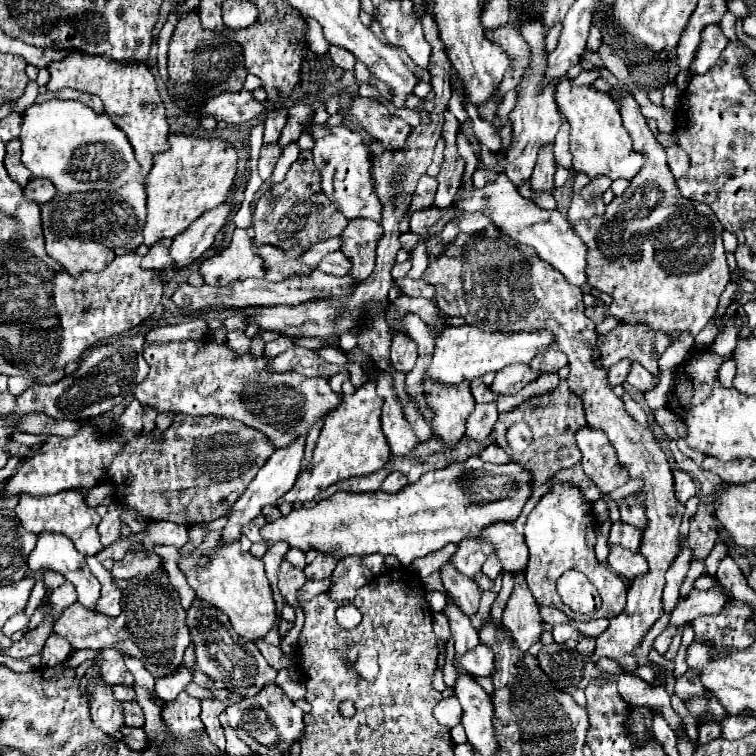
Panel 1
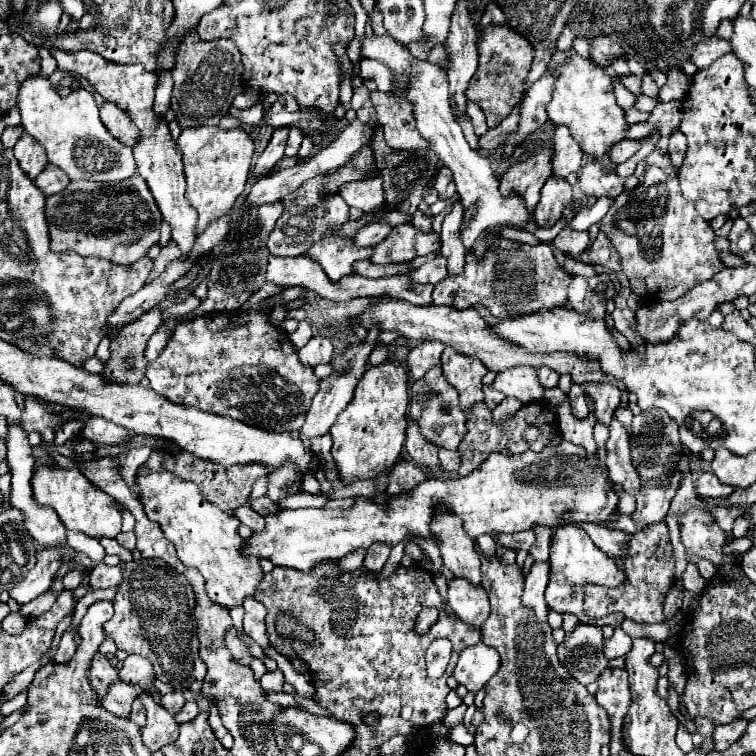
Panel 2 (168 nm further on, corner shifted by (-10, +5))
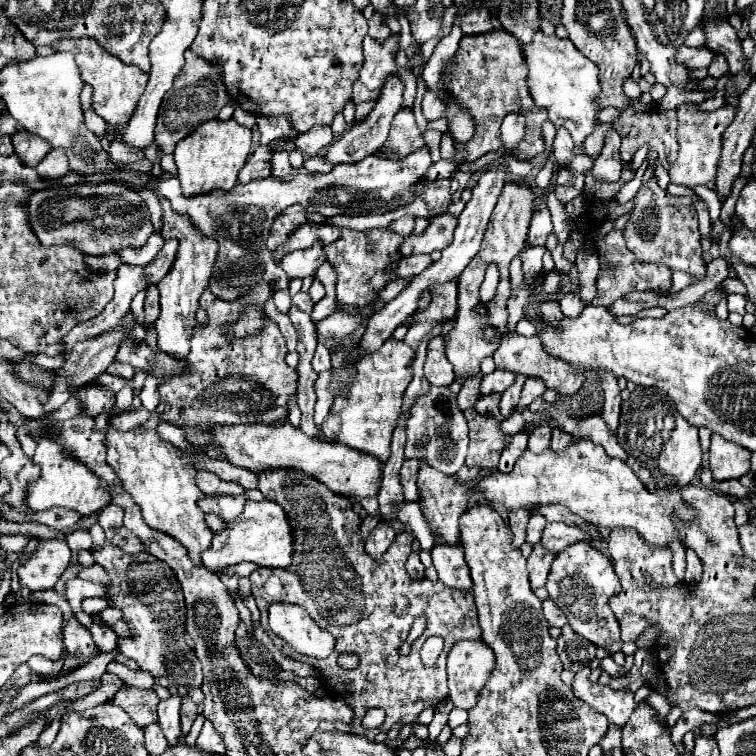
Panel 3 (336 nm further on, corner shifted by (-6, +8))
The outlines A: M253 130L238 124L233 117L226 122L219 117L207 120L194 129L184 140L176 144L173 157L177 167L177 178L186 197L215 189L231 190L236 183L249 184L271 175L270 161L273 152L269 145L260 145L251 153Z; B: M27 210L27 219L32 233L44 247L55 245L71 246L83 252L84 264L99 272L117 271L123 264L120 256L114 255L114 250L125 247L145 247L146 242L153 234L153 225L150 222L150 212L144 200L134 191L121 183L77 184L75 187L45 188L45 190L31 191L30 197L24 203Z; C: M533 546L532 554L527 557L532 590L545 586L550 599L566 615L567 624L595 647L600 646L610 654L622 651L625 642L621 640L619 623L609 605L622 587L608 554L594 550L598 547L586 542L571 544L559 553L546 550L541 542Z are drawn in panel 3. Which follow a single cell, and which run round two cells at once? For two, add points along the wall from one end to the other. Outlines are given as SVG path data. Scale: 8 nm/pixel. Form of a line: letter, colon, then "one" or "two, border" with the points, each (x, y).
A: two, border (251, 153), (238, 172), (238, 182)
B: two, border (112, 253), (86, 253), (83, 255)
C: two, border (557, 553), (550, 564), (545, 585)

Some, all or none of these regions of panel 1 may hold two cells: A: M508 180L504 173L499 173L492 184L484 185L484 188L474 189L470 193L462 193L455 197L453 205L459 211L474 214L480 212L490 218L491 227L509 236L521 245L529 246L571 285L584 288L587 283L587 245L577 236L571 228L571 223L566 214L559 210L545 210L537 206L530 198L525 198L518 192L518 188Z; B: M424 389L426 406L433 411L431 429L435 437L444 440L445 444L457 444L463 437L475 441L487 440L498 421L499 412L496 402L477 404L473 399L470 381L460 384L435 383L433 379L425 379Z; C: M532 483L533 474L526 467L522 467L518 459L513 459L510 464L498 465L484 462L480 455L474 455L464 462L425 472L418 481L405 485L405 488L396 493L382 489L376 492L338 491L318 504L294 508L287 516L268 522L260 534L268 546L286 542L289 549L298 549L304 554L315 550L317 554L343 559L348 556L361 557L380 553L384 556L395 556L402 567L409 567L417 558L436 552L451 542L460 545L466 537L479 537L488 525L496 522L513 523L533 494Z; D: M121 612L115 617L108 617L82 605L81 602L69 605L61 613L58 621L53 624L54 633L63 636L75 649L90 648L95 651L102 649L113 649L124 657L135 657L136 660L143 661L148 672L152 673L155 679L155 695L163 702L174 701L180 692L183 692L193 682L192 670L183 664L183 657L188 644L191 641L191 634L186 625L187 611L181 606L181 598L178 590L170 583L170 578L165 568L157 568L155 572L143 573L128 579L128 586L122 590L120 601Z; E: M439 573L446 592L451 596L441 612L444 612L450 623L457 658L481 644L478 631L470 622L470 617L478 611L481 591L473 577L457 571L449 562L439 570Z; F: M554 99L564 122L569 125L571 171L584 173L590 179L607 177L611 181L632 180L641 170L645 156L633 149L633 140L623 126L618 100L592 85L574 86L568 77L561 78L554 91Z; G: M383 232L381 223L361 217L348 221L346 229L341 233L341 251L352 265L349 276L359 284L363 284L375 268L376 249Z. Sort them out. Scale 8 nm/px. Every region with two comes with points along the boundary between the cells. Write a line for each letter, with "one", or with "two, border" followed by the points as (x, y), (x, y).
A: one
B: two, border (476, 403), (464, 425), (465, 436)
C: one
D: two, border (183, 664), (177, 666), (166, 676), (155, 679)
E: two, border (451, 597), (460, 610), (469, 617)
F: one
G: one

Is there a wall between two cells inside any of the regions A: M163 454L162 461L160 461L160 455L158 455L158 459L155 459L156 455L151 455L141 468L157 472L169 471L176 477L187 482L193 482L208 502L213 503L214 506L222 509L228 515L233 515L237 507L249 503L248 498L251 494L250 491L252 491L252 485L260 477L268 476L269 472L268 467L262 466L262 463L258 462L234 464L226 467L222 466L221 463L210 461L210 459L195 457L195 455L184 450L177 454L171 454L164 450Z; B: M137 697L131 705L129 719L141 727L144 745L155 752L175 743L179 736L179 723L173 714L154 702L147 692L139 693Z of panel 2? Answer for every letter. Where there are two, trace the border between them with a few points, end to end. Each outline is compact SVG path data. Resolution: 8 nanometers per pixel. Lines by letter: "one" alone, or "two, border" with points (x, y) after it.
A: one
B: two, border (138, 698), (146, 714), (146, 721), (142, 728)

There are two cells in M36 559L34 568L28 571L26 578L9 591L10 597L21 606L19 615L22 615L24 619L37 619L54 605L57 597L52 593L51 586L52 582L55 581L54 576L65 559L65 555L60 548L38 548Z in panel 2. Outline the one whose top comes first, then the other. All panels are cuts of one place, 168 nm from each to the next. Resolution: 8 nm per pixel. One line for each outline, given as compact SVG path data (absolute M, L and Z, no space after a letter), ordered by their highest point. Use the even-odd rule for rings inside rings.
M38 548L36 559L34 568L28 571L26 578L9 591L10 597L20 606L51 590L65 555L60 548Z
M52 590L46 591L46 593L33 599L33 601L21 605L19 615L22 615L24 619L37 619L54 605L56 598L57 597L52 593Z

